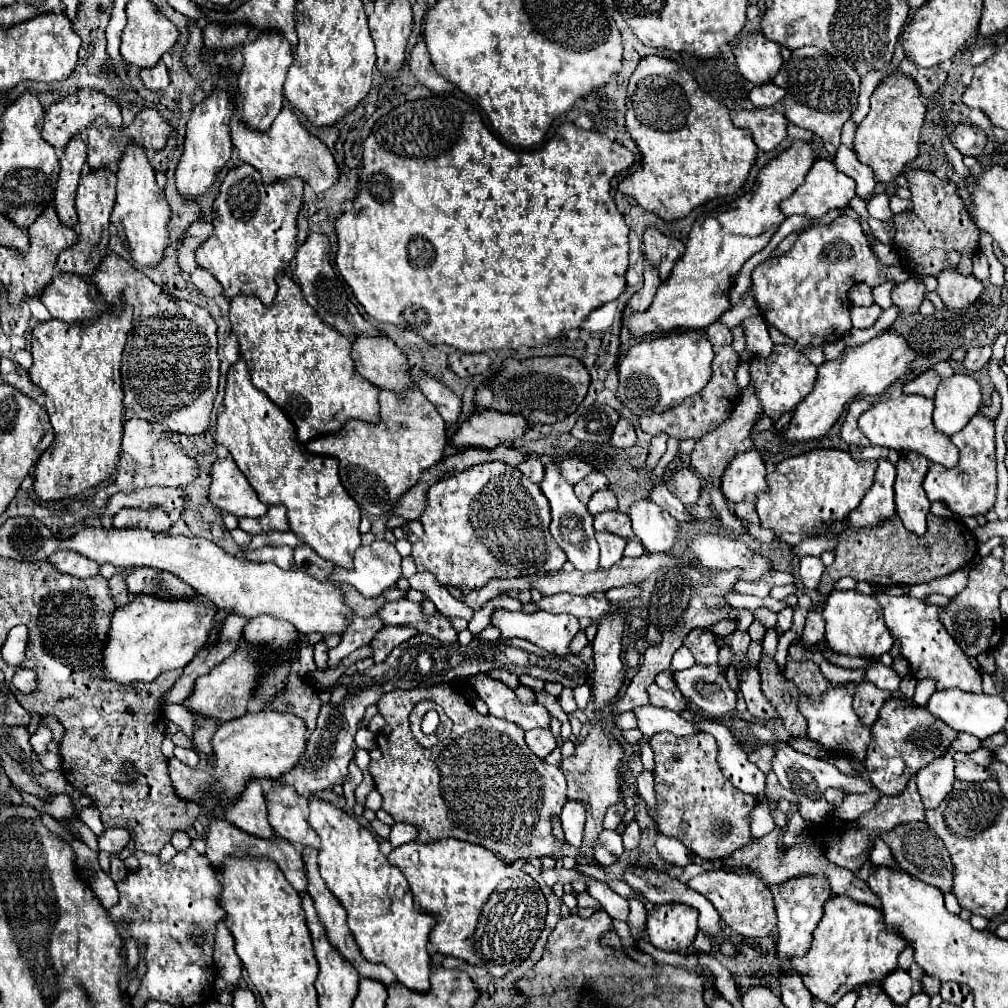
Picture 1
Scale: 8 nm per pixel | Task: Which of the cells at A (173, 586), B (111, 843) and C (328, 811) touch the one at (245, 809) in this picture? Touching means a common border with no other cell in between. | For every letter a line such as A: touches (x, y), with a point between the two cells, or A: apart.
A: apart
B: apart
C: apart

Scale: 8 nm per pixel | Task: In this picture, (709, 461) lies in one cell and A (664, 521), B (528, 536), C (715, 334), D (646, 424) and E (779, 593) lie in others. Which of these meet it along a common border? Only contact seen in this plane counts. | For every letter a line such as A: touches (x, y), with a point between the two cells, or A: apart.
A: apart
B: apart
C: apart
D: touches (722, 422)
E: apart

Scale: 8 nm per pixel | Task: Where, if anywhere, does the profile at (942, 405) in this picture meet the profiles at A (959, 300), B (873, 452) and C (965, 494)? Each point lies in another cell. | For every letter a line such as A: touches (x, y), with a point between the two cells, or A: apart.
A: apart
B: apart
C: touches (965, 425)

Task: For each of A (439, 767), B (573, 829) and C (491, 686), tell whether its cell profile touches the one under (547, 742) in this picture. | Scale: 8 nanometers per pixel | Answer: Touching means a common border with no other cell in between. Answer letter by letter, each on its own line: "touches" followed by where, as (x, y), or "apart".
A: touches (531, 748)
B: apart
C: touches (537, 728)

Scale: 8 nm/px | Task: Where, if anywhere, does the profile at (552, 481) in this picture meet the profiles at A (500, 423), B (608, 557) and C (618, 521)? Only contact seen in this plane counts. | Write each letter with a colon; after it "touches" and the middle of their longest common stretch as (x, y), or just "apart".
A: apart
B: touches (598, 549)
C: touches (592, 524)

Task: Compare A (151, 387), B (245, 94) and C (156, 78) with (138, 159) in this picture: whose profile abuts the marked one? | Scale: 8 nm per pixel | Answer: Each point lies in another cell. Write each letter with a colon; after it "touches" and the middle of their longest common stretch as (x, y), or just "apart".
A: touches (137, 266)
B: apart
C: apart

